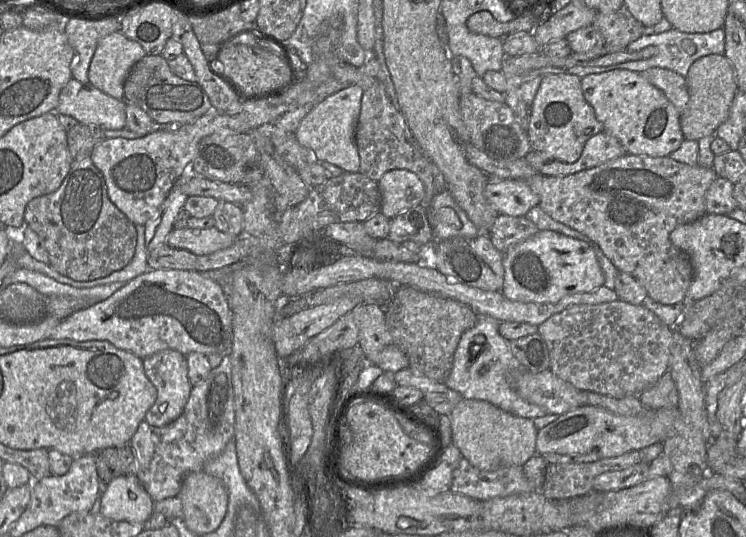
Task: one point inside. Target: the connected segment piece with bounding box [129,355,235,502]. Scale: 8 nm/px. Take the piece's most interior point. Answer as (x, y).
(164, 455)

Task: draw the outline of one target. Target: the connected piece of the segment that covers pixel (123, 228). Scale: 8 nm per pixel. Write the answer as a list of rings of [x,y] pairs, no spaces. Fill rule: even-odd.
[[[90,155],[85,156],[81,159],[74,160],[70,168],[69,173],[63,180],[60,187],[47,195],[42,195],[32,199],[25,208],[24,213],[25,226],[30,227],[36,232],[39,239],[43,243],[44,247],[49,254],[49,264],[60,274],[70,277],[76,281],[92,281],[99,278],[106,277],[111,273],[123,269],[127,266],[134,257],[136,244],[137,244],[137,230],[136,225],[132,223],[124,213],[122,213],[109,199],[107,193],[107,186],[103,174],[98,170],[98,168],[92,162]]]

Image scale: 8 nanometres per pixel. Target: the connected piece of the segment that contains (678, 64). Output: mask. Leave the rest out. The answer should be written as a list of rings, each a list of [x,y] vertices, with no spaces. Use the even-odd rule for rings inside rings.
[[[672,27],[668,31],[659,34],[641,35],[635,41],[630,42],[625,49],[627,49],[628,51],[638,51],[650,45],[656,46],[658,51],[654,56],[647,59],[635,60],[635,61],[630,60],[619,64],[613,64],[601,67],[573,66],[570,69],[567,69],[567,71],[570,72],[570,74],[577,75],[579,78],[583,78],[588,74],[606,72],[616,69],[629,69],[631,71],[636,71],[641,73],[649,68],[659,67],[675,71],[676,73],[686,78],[689,67],[698,58],[701,58],[709,54],[724,54],[725,32],[723,28],[718,28],[707,33],[687,33],[679,31],[674,27]]]

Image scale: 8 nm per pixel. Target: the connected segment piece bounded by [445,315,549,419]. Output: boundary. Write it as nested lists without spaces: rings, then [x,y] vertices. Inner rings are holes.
[[[478,315],[475,326],[461,335],[454,353],[452,370],[445,385],[460,393],[463,398],[490,402],[502,410],[522,418],[534,419],[549,414],[545,408],[524,400],[510,387],[508,372],[524,367],[513,355],[509,341],[499,333],[499,324],[500,321],[491,316]]]

